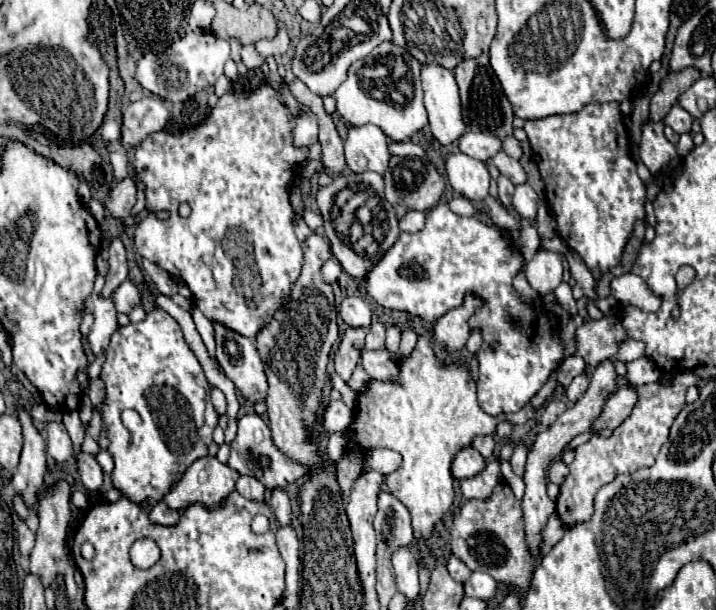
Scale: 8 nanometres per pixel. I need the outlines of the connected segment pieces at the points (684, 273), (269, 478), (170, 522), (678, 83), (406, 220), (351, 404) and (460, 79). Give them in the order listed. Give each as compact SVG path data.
M690 266L680 268L675 276L678 292L681 292L687 286L688 282L694 280L695 275L695 270Z
M246 414L238 420L238 434L234 438L232 454L228 458L228 466L236 470L240 476L252 476L260 480L266 490L276 490L276 488L286 488L286 484L298 480L304 476L304 468L296 462L290 462L274 444L270 436L268 424L258 416L258 414Z
M158 502L152 512L148 514L148 518L154 522L154 524L160 524L160 526L176 526L178 518L180 518L180 512L178 510L170 510L164 502Z
M686 68L682 72L670 72L662 80L658 92L653 94L650 99L650 120L652 122L662 122L666 118L668 110L674 104L678 104L680 94L684 90L688 90L700 77L700 72L694 70L694 68Z
M408 210L400 218L400 228L404 232L418 232L422 226L424 226L424 212L420 212L420 210Z
M336 374L332 376L332 386L334 386L334 390L338 390L338 392L342 394L342 402L344 402L350 410L354 410L354 408L356 408L356 396L358 396L358 392L350 390Z
M482 54L480 58L472 58L472 60L462 60L456 66L454 76L456 76L458 88L460 88L462 116L464 116L464 124L468 126L468 130L492 134L492 136L498 136L500 140L510 136L512 134L512 120L514 120L512 104L504 96L504 90L498 82L490 62L488 62L488 54Z

